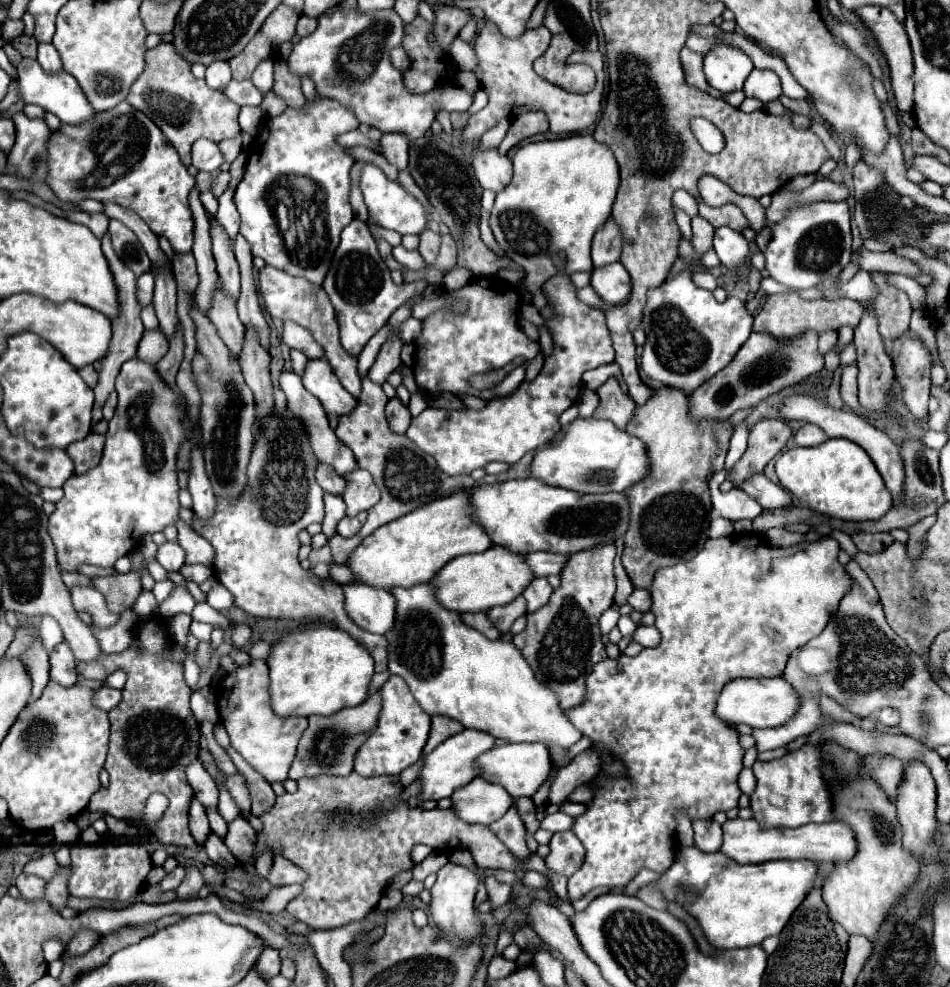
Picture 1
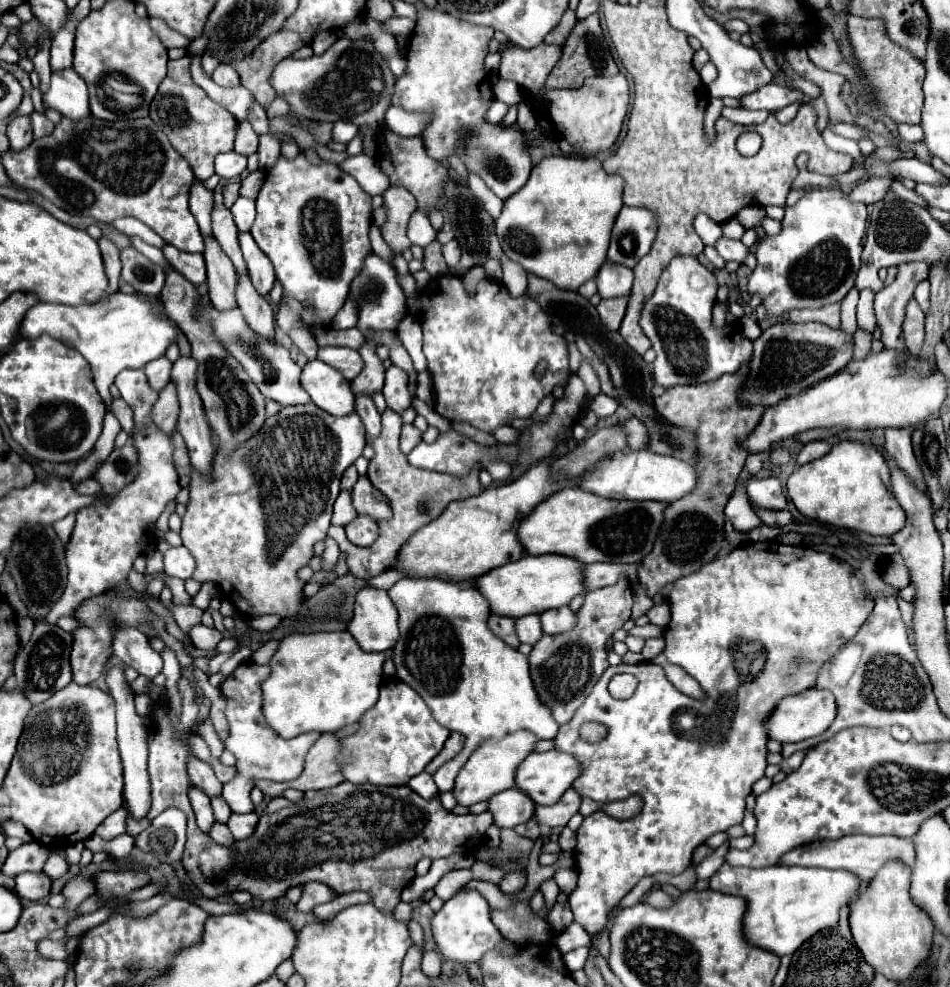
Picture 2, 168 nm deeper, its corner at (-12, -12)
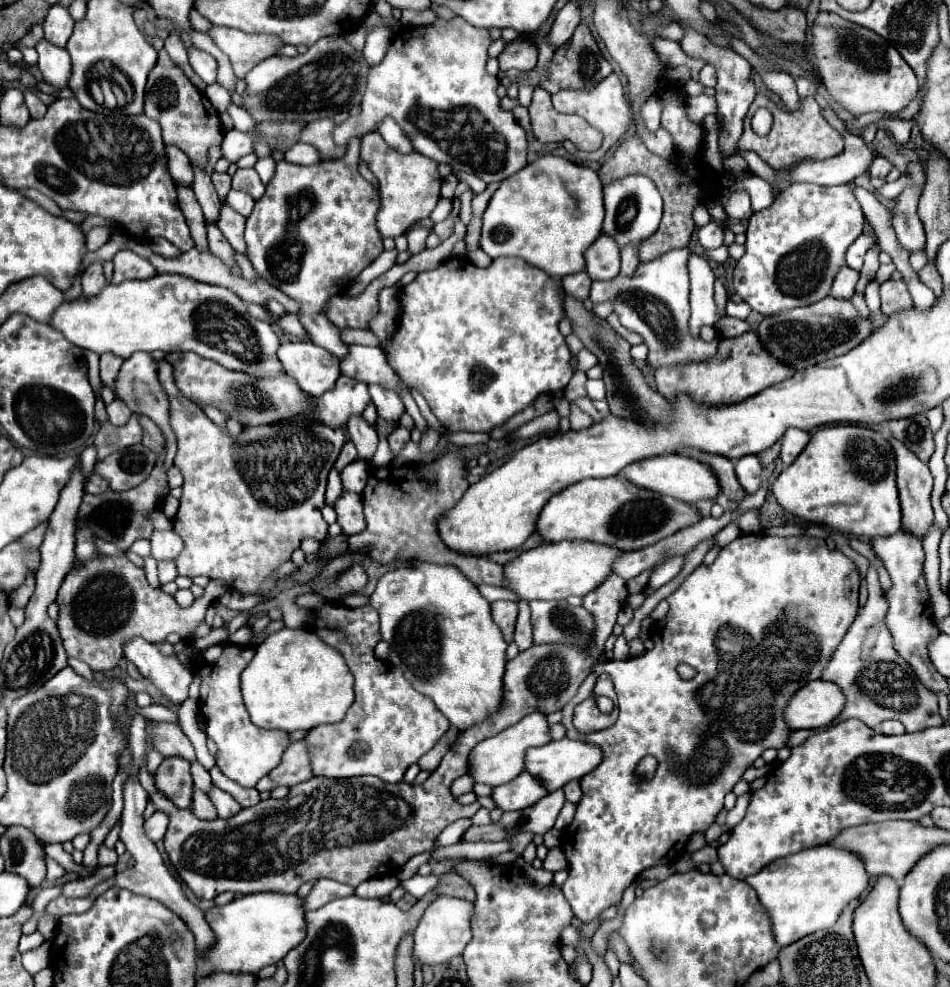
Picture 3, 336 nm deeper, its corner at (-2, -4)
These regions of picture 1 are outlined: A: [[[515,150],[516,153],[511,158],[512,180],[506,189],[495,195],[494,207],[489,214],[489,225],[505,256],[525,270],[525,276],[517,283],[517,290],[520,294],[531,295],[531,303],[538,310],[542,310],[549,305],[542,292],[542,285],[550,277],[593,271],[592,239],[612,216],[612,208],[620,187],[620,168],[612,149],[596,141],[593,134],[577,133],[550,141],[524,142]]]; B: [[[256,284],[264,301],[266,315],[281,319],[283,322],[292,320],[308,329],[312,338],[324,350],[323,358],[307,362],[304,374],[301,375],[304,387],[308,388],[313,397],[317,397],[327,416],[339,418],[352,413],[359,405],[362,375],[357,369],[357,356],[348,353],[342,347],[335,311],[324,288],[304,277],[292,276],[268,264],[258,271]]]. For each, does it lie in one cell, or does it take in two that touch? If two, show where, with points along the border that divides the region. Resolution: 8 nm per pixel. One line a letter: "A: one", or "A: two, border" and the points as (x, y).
A: one
B: two, border (323, 357), (339, 382), (358, 398)

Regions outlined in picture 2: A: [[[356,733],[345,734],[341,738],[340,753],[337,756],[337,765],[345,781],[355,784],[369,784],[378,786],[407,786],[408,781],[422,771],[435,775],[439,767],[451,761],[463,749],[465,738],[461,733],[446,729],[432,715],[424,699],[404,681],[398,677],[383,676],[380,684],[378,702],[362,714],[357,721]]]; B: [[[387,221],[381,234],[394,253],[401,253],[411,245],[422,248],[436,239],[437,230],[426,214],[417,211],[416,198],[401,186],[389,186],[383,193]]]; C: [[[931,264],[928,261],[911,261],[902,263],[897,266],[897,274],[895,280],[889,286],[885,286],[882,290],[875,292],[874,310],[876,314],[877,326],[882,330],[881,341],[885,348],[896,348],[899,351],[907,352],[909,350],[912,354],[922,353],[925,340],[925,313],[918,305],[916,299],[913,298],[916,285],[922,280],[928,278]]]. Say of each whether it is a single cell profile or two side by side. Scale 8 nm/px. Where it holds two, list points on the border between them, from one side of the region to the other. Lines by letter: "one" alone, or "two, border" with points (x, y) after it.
A: two, border (451, 732), (443, 743), (442, 748), (424, 767), (425, 770)
B: two, border (416, 211), (409, 217), (406, 226), (407, 239), (411, 244)
C: two, border (913, 298), (907, 304), (907, 309), (901, 322), (901, 335), (907, 349)

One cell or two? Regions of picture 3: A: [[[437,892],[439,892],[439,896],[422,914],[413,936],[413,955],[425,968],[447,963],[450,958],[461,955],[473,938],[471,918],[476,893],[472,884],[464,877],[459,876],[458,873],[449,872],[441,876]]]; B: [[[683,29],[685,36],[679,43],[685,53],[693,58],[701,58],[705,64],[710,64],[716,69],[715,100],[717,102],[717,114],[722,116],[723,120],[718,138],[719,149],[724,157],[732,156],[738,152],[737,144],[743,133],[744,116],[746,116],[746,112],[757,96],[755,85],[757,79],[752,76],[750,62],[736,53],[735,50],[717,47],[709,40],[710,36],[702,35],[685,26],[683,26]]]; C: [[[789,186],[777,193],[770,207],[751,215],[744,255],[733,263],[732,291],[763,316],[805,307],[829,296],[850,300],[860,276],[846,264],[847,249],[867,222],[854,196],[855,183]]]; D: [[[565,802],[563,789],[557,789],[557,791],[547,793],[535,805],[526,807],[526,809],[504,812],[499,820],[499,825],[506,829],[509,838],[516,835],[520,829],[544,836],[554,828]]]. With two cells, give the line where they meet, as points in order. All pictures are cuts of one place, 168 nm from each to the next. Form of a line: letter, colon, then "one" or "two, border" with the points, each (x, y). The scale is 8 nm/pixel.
A: two, border (439, 896), (460, 896), (472, 902)
B: one
C: two, border (846, 266), (843, 266), (833, 278), (829, 295)
D: one

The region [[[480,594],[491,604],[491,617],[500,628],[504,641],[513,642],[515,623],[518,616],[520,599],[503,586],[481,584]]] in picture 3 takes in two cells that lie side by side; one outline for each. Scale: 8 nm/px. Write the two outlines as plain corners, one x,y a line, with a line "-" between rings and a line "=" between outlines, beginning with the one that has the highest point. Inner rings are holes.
481,584
478,587
478,591
480,594
488,601
490,604
494,601
514,601
520,602
520,599
512,593
512,591
508,591
508,589
504,588
503,586
493,586
488,584
=
497,600
491,603
492,620
500,628
504,641
509,644
513,642
518,611
518,602

